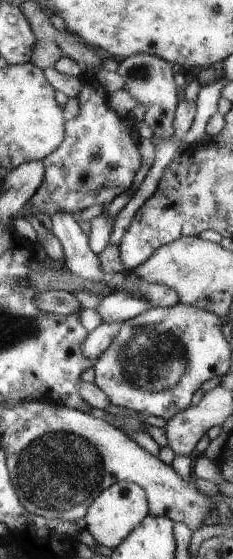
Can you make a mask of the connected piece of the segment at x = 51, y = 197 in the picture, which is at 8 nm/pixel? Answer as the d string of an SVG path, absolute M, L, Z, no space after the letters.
M84 79L86 83L76 98L81 112L77 118L65 122L65 138L61 146L43 160L44 182L28 201L29 206L25 204L21 210L19 216L23 218L33 212L47 216L65 212L75 216L97 204L107 206L116 196L131 189L133 178L141 168L139 136L134 130L136 122L129 115L121 116L109 104L109 93L97 80Z

